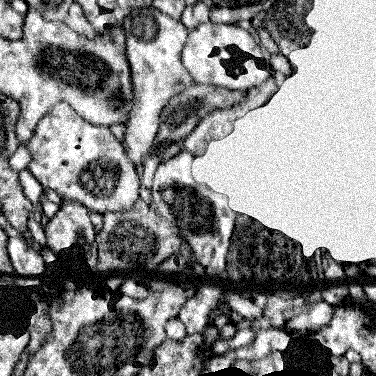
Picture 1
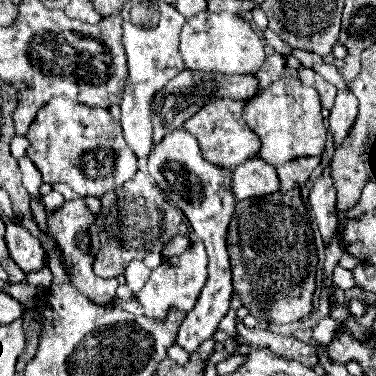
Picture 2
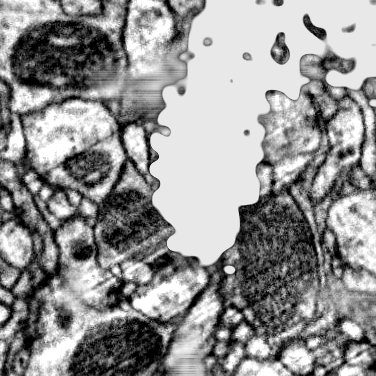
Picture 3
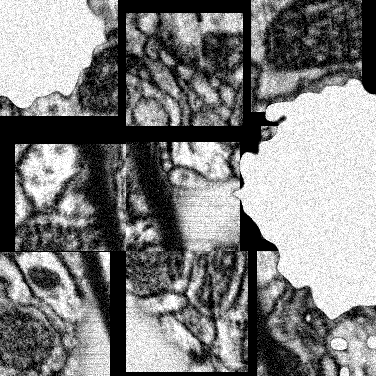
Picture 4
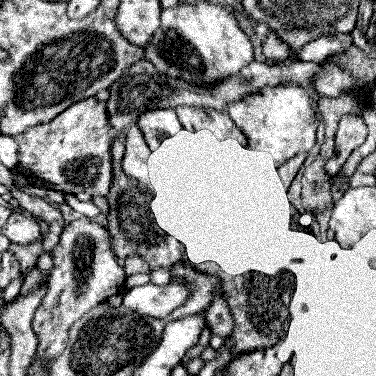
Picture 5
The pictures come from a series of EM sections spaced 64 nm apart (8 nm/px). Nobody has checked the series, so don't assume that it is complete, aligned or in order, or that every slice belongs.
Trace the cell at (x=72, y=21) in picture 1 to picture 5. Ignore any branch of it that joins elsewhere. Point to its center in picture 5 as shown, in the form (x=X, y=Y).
(x=83, y=3)

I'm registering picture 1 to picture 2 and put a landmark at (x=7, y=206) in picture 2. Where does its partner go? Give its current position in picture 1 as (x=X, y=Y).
(x=7, y=218)

